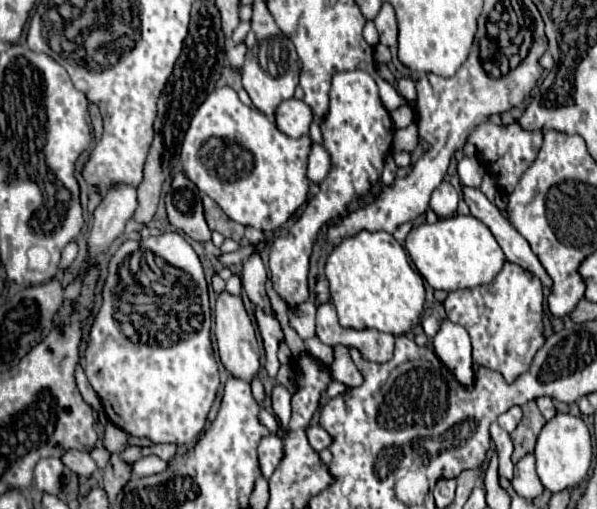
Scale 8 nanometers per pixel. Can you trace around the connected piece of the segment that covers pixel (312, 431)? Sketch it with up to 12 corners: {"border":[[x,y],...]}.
{"border":[[312,424],[306,430],[314,452],[330,444],[330,436],[320,426]]}

